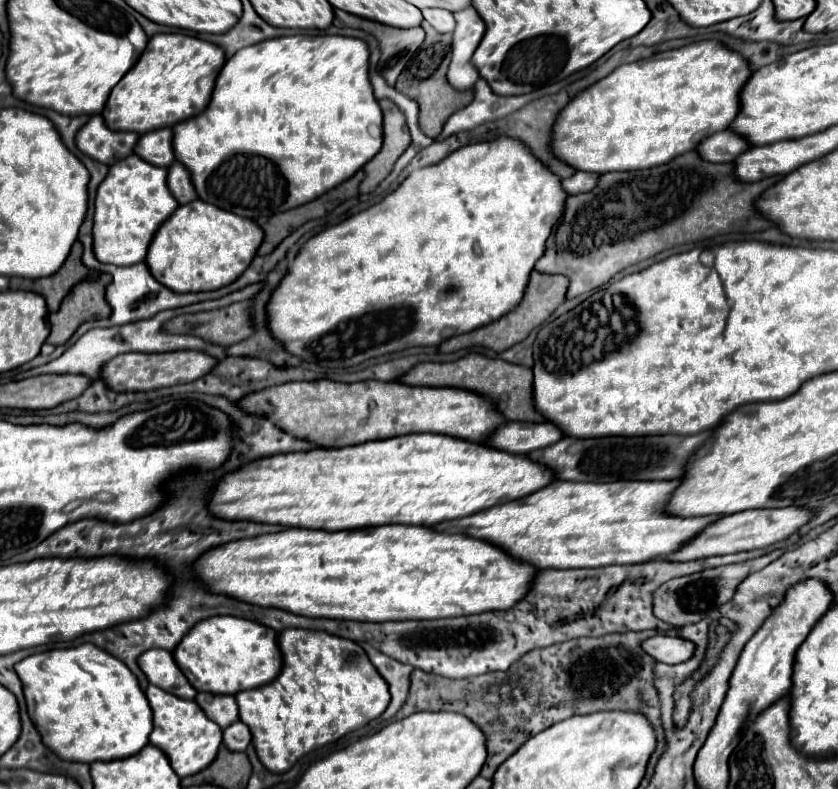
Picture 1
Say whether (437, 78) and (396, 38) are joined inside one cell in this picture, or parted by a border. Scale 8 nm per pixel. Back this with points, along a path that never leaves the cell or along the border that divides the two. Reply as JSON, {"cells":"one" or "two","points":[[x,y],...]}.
{"cells":"two","points":[[394,87],[399,75],[408,66],[410,60],[412,60],[414,54],[416,54],[425,40],[426,33],[421,26]]}

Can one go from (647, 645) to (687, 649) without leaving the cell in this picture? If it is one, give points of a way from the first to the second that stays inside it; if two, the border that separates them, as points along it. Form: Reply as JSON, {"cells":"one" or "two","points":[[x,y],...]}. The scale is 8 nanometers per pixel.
{"cells":"one","points":[[667,646]]}

